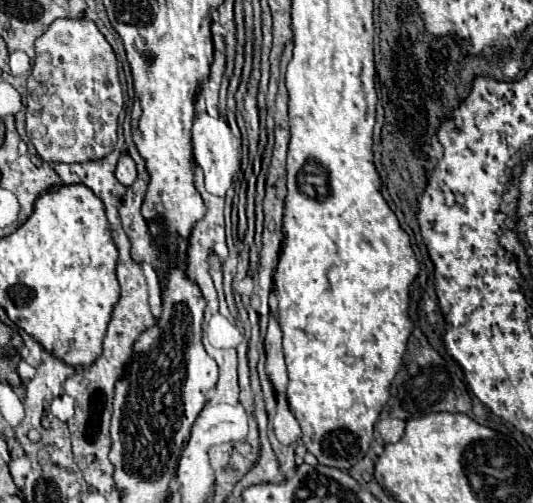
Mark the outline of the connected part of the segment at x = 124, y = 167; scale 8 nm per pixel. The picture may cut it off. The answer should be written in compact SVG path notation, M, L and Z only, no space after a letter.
M121 155L119 157L115 175L117 175L117 181L121 185L125 185L125 187L131 187L133 185L133 181L137 179L137 169L135 169L135 163L133 163L133 159L129 155Z

